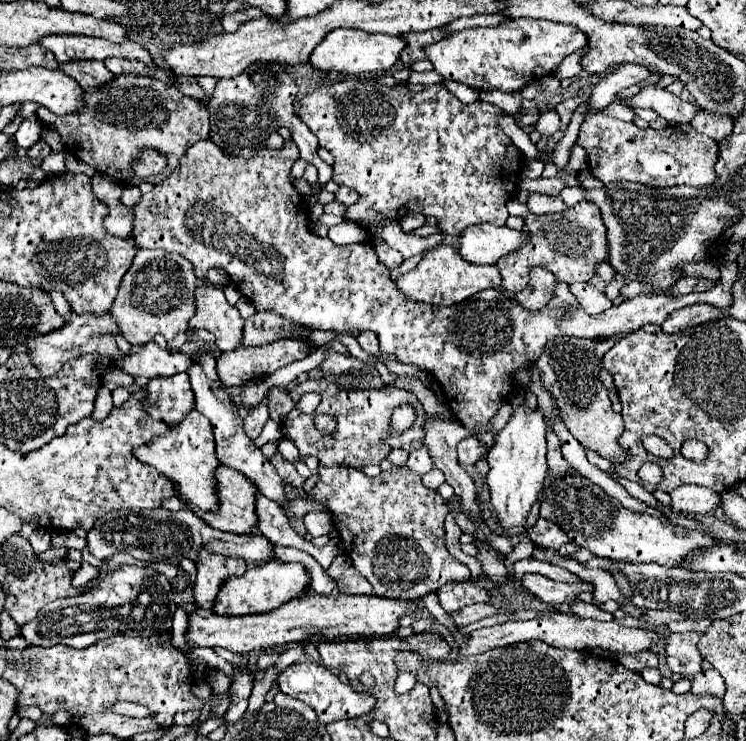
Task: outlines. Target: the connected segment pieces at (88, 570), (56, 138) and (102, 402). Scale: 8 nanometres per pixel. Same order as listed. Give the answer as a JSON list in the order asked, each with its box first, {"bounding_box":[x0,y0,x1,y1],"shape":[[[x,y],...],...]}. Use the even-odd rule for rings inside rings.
[{"bounding_box":[72,562,99,587],"shape":[[[82,562],[81,568],[76,572],[72,579],[72,585],[79,587],[90,580],[96,578],[99,571],[87,562]]]},{"bounding_box":[40,129,65,151],"shape":[[[43,129],[40,135],[40,139],[46,141],[46,143],[50,145],[52,151],[60,151],[65,148],[64,144],[62,145],[61,143],[61,137],[59,134],[52,129]]]},{"bounding_box":[92,386,112,421],"shape":[[[101,386],[100,391],[96,395],[92,419],[96,419],[96,421],[106,419],[110,409],[112,409],[112,395],[110,395],[110,391],[105,386]]]}]

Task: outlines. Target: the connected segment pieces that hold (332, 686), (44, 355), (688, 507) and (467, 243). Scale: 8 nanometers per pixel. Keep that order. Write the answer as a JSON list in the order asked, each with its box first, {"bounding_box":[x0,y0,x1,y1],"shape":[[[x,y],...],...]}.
[{"bounding_box":[276,661,374,725],"shape":[[[296,661],[296,663],[292,663],[290,667],[286,667],[278,675],[276,683],[278,683],[278,689],[282,693],[310,705],[318,713],[318,721],[322,725],[328,725],[332,721],[340,721],[340,719],[352,719],[352,717],[366,715],[374,707],[374,697],[370,693],[352,691],[350,685],[340,683],[334,673],[330,673],[326,667],[322,667],[314,661]]]},{"bounding_box":[28,311,126,377],"shape":[[[106,311],[104,315],[74,315],[64,327],[60,327],[58,331],[50,333],[50,335],[40,335],[34,339],[28,339],[28,349],[32,355],[34,365],[40,369],[42,375],[50,377],[54,373],[60,371],[60,367],[74,357],[80,355],[98,355],[98,357],[112,357],[112,359],[122,359],[126,353],[122,353],[116,345],[116,335],[120,333],[120,327],[116,327],[116,319],[112,319],[110,311]]]},{"bounding_box":[670,485,720,513],"shape":[[[680,485],[670,493],[672,507],[682,513],[712,513],[720,505],[720,493],[700,485]]]},{"bounding_box":[458,225,530,265],"shape":[[[474,225],[466,227],[458,237],[458,251],[462,259],[474,265],[490,265],[496,263],[500,257],[520,249],[528,243],[530,235],[524,231],[514,231],[498,225]]]}]

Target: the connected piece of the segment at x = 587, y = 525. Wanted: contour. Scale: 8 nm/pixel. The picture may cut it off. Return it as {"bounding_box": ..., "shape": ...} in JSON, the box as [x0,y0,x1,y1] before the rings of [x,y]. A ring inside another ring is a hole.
{"bounding_box":[540,475,716,567],"shape":[[[568,475],[564,479],[548,483],[540,505],[540,517],[558,523],[582,549],[592,551],[598,557],[608,557],[624,563],[658,563],[664,567],[680,567],[690,553],[716,545],[710,535],[684,529],[676,523],[662,523],[648,513],[636,513],[622,507],[620,501],[604,493],[602,487],[580,475]]]}

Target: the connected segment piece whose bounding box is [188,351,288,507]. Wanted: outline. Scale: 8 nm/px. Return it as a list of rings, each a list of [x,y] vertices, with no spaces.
[[[200,351],[196,355],[194,365],[188,369],[188,375],[190,375],[194,395],[196,395],[196,409],[210,419],[214,439],[216,439],[216,455],[218,455],[220,463],[244,473],[246,477],[250,477],[256,483],[256,487],[260,489],[262,495],[266,495],[268,499],[274,499],[274,501],[278,501],[280,505],[286,507],[288,501],[286,501],[286,495],[284,495],[284,483],[278,477],[278,473],[274,471],[274,467],[268,463],[268,459],[262,455],[262,451],[244,435],[242,419],[236,411],[236,405],[230,399],[230,393],[224,387],[220,387],[220,379],[216,379],[216,359],[214,359],[214,355],[208,353],[208,351]]]

